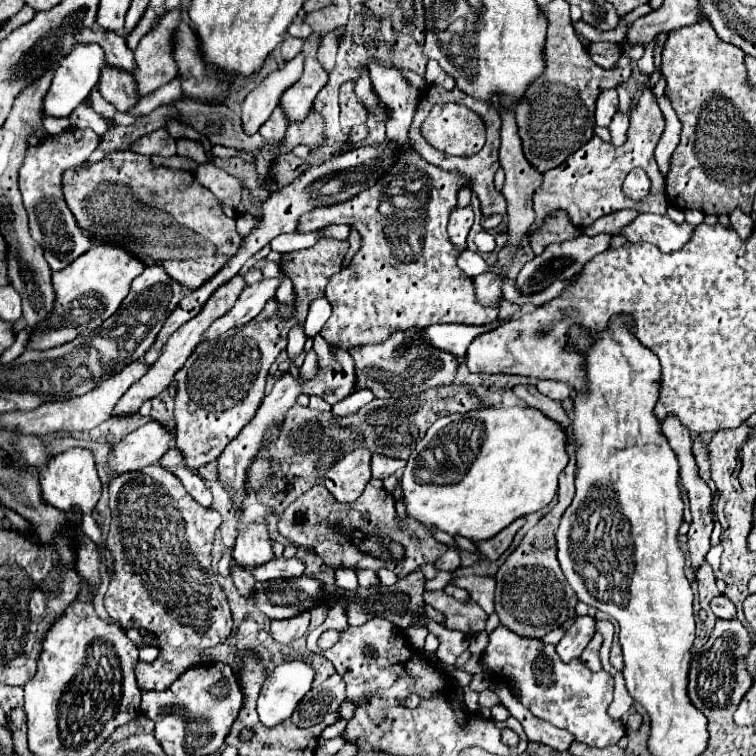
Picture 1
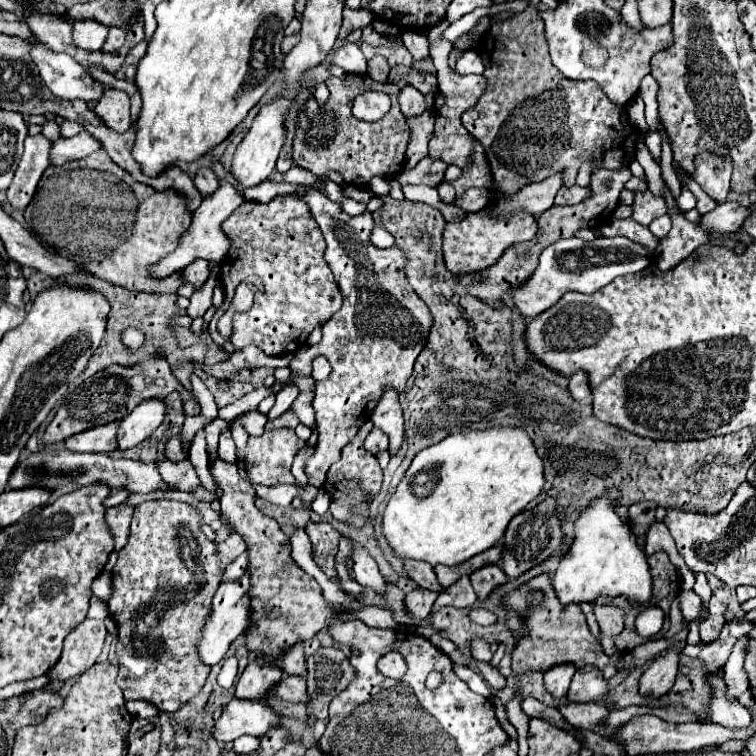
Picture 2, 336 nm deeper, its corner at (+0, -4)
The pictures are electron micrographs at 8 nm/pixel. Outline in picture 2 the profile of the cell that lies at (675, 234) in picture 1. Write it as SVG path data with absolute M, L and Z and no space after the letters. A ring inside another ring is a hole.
M720 203L720 205L716 205L716 209L700 215L700 221L696 223L696 227L706 233L710 233L710 231L732 233L742 225L742 221L746 219L748 213L750 213L750 209L746 209L738 203Z

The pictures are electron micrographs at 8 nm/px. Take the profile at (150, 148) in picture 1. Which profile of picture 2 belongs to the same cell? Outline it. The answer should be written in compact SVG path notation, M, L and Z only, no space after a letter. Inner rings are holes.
M82 131L70 139L58 139L54 141L54 147L50 151L50 159L52 165L62 165L66 161L74 161L74 159L84 159L96 151L102 151L102 143L92 137L88 131Z

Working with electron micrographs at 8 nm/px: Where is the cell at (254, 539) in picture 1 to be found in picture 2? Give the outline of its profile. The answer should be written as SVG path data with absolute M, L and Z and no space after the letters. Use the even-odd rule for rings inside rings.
M246 571L240 579L236 581L226 581L226 583L220 583L216 595L214 595L214 601L212 601L212 617L210 617L210 623L206 623L206 629L204 629L204 635L198 643L198 651L200 651L200 659L206 663L206 665L216 665L218 661L224 659L230 643L246 631L246 627L250 627L250 617L252 617L252 599L250 599L250 573Z

